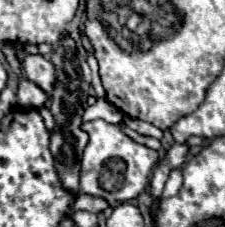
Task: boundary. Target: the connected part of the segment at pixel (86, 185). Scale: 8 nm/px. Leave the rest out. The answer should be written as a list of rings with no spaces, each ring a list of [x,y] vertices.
[[[105,120],[85,122],[81,128],[89,134],[89,142],[81,158],[81,192],[101,196],[109,204],[135,200],[147,188],[149,174],[159,162],[157,150],[137,144],[115,124],[109,124]]]

